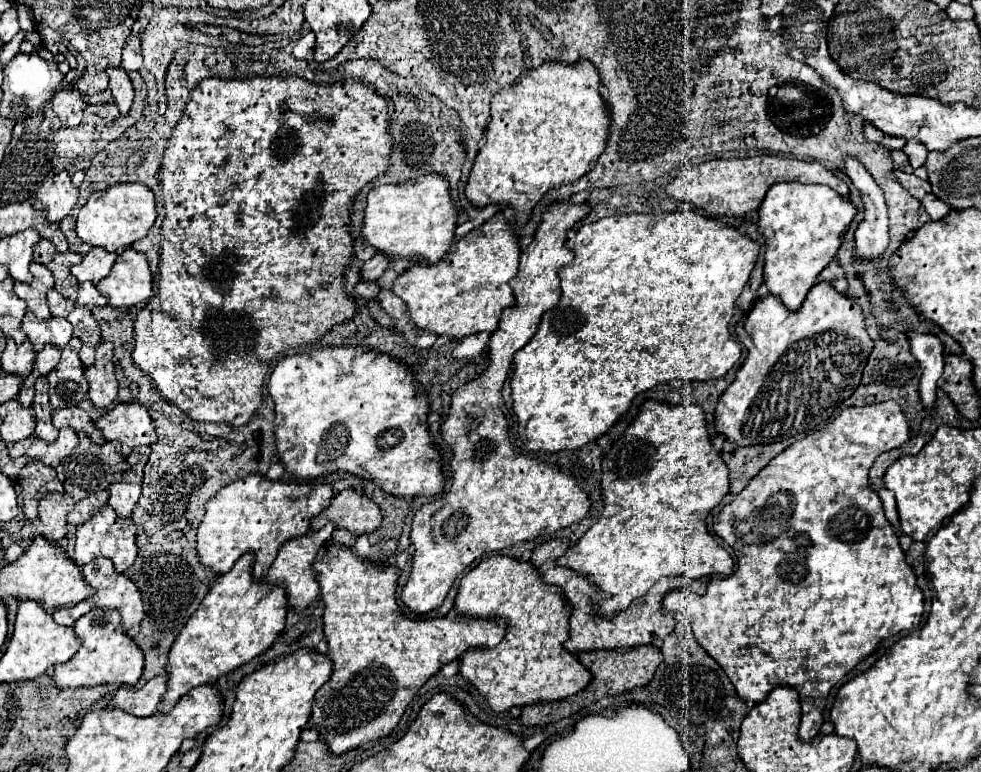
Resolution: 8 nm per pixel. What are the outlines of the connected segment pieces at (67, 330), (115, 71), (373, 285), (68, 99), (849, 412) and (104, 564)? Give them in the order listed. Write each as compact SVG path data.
M30 310L22 318L22 330L26 332L36 352L40 352L46 344L64 348L72 338L72 324L68 324L64 318L38 320Z
M122 66L108 68L106 72L110 76L110 90L112 90L116 106L120 108L122 114L128 114L128 110L132 106L132 98L134 98L134 88L128 78L128 72Z
M362 280L362 282L358 282L358 286L356 286L356 294L362 296L362 298L376 298L378 292L380 292L378 282L364 282L364 280Z
M76 80L72 84L68 84L62 92L58 92L52 100L52 110L60 118L62 126L76 126L82 118L84 106L86 104L84 104L82 94L76 88Z
M888 400L888 402L870 404L870 406L862 406L862 408L846 408L832 424L794 442L788 450L784 450L776 458L772 458L772 462L768 462L768 466L764 466L764 470L760 470L760 474L756 474L756 478L752 478L752 482L734 498L734 502L726 504L714 516L714 532L734 550L734 554L738 558L738 570L722 580L713 579L708 584L708 592L704 596L698 596L686 588L674 590L664 596L664 602L662 602L664 612L672 612L676 616L676 620L686 620L692 626L698 644L722 666L722 670L728 674L728 678L734 684L740 698L746 698L748 702L762 702L780 684L798 688L798 692L802 696L802 724L800 724L802 740L812 740L814 736L820 734L820 726L824 724L824 706L826 706L826 698L828 698L832 686L836 682L840 682L882 640L886 640L902 630L910 630L910 628L918 626L918 622L922 618L924 598L922 598L920 588L916 586L916 576L914 576L912 568L906 564L904 552L900 548L900 540L894 536L890 522L884 516L878 494L868 486L868 470L872 468L876 456L880 456L882 452L888 452L892 448L900 448L908 440L910 440L910 426L908 426L904 412L900 410L900 406L896 402Z
M98 558L84 566L84 578L90 586L96 588L96 594L88 598L92 606L116 608L122 612L124 628L140 624L144 616L144 604L136 584L126 574L116 574L116 568L108 558Z

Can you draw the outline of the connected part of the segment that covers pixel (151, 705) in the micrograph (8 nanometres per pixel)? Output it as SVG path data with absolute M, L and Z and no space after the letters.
M160 674L146 682L142 688L120 688L112 700L112 708L122 708L136 716L152 716L158 708L162 694L166 692L168 674Z

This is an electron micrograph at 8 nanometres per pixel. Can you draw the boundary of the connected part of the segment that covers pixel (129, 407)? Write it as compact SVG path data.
M116 404L102 418L96 420L96 426L104 432L106 440L118 440L122 444L122 454L128 456L136 446L150 446L156 442L154 422L142 404Z

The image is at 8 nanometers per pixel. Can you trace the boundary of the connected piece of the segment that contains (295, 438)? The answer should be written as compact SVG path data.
M324 346L280 358L268 380L276 404L276 446L284 468L302 480L312 480L336 470L352 472L376 482L398 498L436 496L444 490L442 458L428 434L430 400L418 388L414 374L388 354L360 346Z

